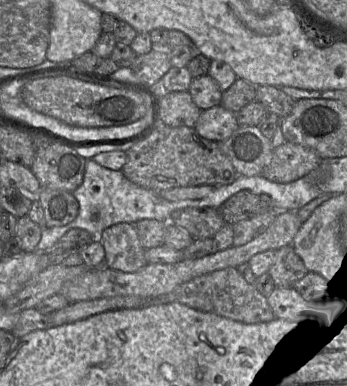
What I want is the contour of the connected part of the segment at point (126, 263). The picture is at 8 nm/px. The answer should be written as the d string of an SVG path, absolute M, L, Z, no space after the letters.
M118 223L106 228L100 235L105 249L104 266L122 272L135 272L148 263L135 224Z

